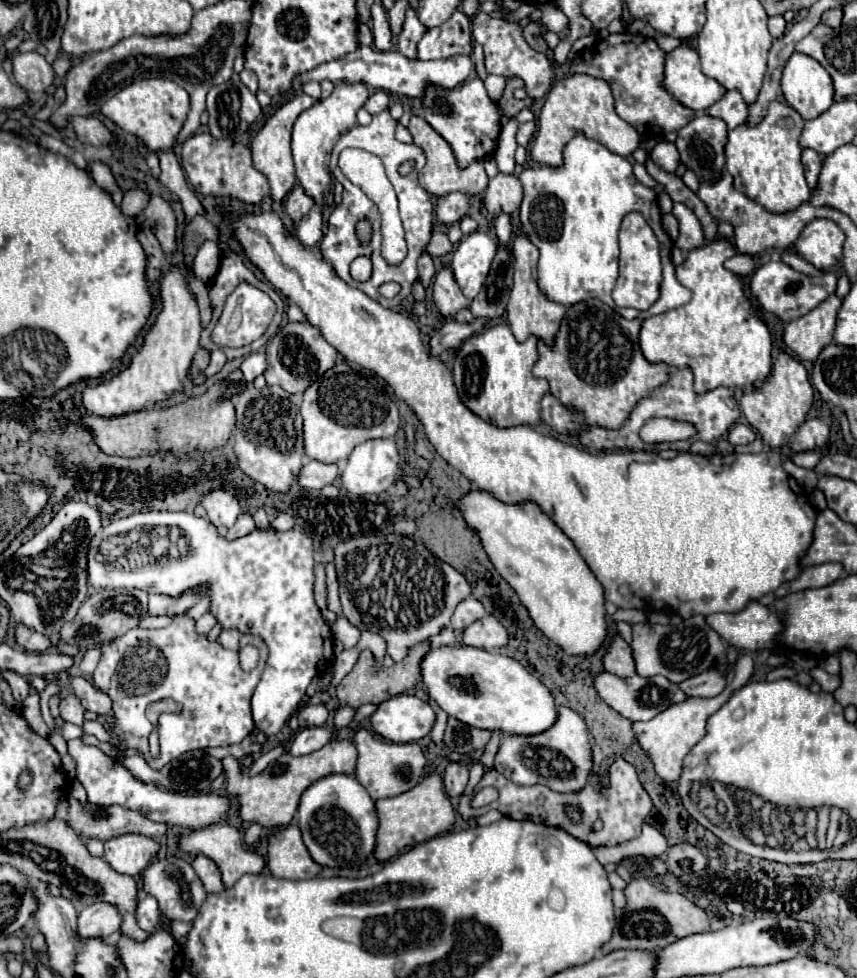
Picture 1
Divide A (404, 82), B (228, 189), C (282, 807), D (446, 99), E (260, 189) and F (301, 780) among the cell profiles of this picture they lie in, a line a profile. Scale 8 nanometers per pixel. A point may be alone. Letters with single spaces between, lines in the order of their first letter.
A
B E
C F
D

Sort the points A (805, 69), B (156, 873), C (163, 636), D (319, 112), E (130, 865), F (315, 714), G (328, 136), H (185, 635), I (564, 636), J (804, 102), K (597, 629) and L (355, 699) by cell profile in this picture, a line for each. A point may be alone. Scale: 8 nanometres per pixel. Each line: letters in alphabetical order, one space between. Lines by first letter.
A J
B
C H
D G
E
F
I K
L

